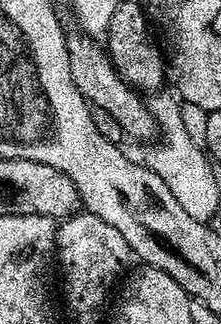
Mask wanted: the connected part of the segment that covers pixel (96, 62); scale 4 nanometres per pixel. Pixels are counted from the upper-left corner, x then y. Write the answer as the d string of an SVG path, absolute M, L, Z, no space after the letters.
M82 30L66 33L67 49L69 50L69 72L73 74L73 82L80 94L87 99L91 108L109 110L113 118L121 126L124 137L135 140L154 141L157 136L155 119L150 107L131 85L126 84L119 73L111 66L111 57L101 47L100 41L94 36L88 36Z

